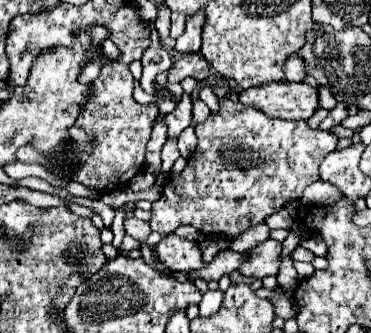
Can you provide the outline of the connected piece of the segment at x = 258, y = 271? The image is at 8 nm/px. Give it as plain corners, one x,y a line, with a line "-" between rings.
267,240
249,252
249,260
239,268
245,276
265,278
269,274
277,274
281,266
281,250
283,244
277,240

